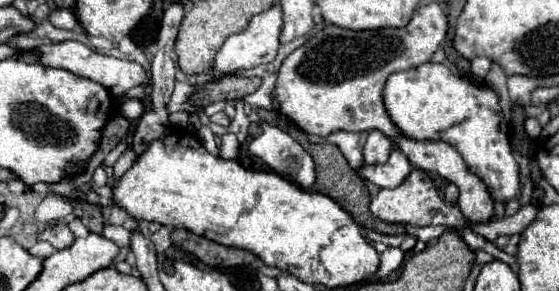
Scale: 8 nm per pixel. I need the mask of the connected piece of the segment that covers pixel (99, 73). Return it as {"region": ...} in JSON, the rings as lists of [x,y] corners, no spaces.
{"region":[[[63,41],[63,43],[43,45],[43,47],[37,47],[35,53],[39,55],[41,63],[47,65],[47,67],[67,69],[67,71],[71,71],[71,73],[75,73],[79,77],[87,77],[87,79],[91,79],[95,83],[101,83],[105,89],[117,87],[117,95],[123,95],[127,89],[131,89],[135,85],[147,85],[147,81],[149,81],[149,75],[145,73],[145,69],[139,63],[99,55],[99,53],[95,53],[93,49],[89,49],[87,45],[83,45],[79,41]]]}

